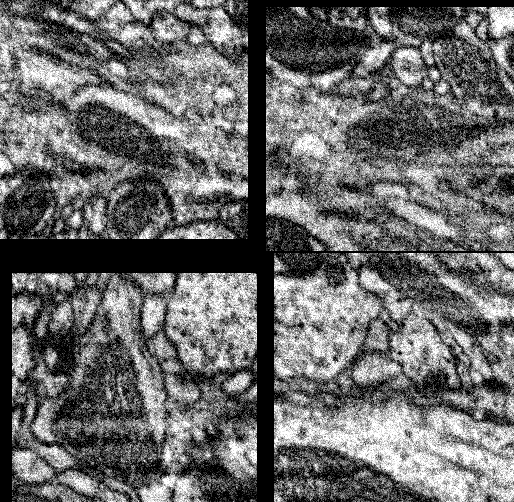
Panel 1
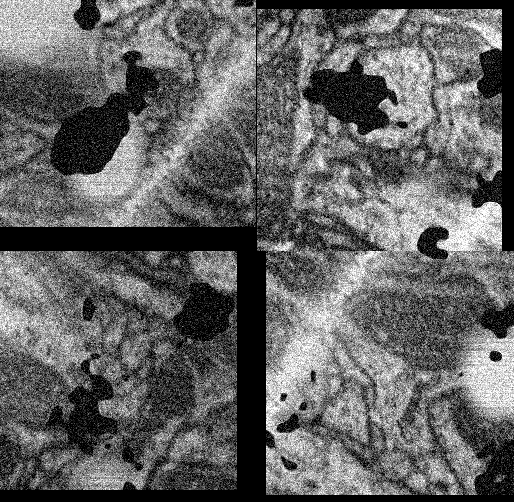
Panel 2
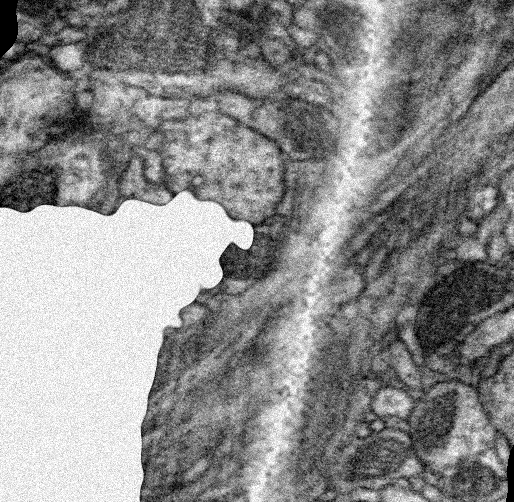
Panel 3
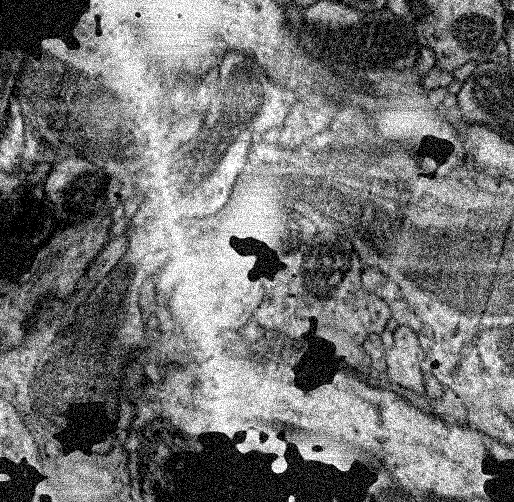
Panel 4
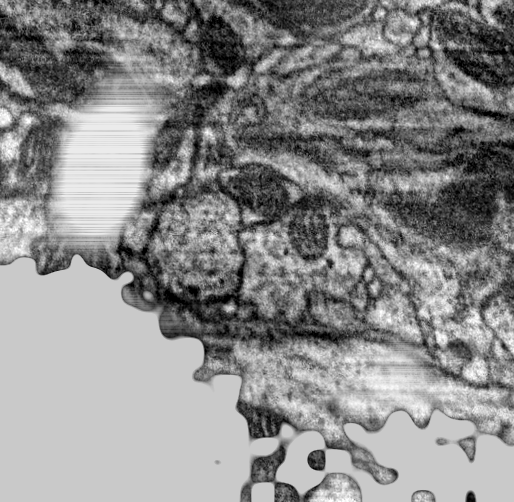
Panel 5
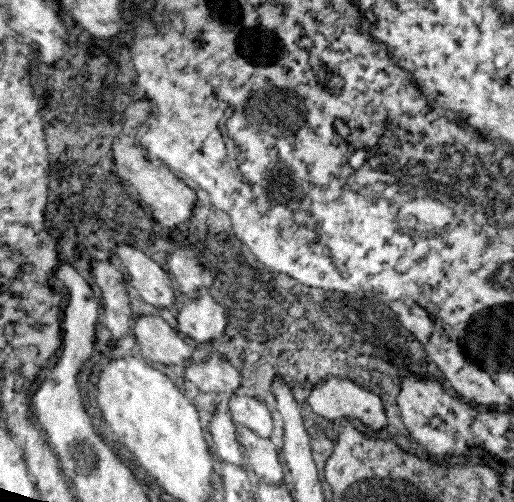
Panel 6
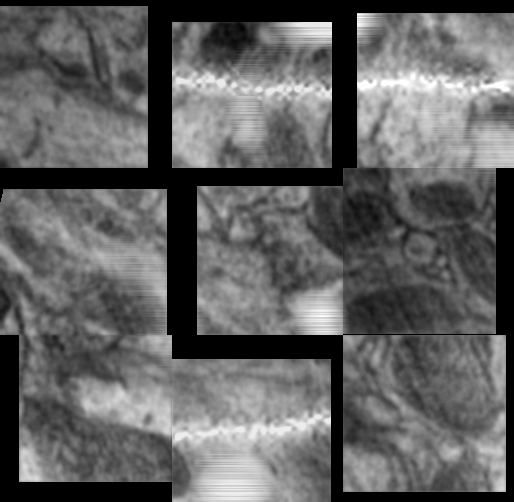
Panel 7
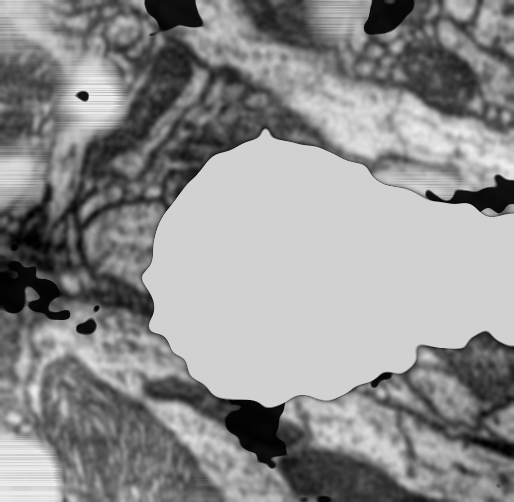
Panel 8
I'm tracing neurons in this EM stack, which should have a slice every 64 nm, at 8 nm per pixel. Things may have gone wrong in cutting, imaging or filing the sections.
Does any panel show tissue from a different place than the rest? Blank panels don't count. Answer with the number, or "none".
6

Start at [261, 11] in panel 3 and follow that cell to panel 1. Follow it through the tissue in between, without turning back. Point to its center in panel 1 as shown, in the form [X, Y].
[50, 385]

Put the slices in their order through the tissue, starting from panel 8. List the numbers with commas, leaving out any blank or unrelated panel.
8, 4, 2, 5, 7, 1, 3

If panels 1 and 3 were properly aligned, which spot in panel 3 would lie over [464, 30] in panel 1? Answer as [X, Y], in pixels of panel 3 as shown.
[409, 469]

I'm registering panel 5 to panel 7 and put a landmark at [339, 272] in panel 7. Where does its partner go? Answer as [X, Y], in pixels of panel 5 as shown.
[276, 42]

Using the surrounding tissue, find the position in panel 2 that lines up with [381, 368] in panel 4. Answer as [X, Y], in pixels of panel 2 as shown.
[326, 412]

